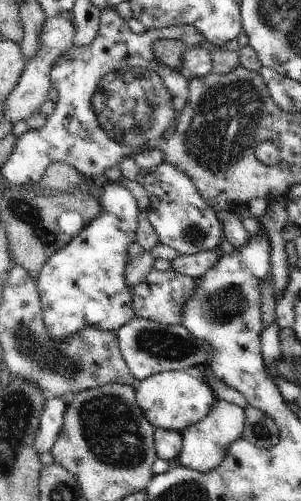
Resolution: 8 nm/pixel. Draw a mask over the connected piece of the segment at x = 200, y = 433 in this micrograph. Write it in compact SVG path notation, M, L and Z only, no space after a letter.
M214 400L211 410L204 419L181 431L183 440L178 455L181 465L199 472L215 470L225 458L230 445L242 441L244 428L245 408L225 400Z

